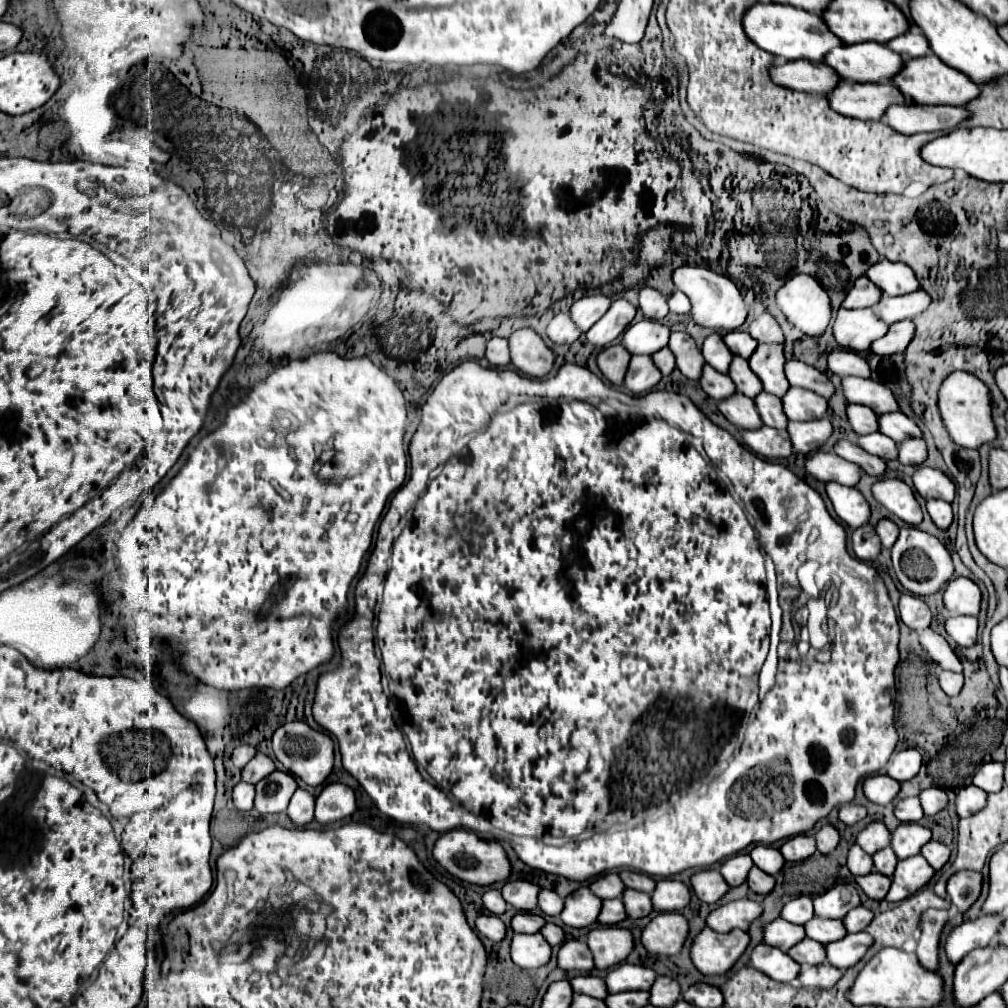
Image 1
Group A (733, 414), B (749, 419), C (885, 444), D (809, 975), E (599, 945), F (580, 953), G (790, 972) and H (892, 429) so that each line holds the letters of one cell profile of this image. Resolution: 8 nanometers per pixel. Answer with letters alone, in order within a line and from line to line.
A B
C
D
E
F
G
H

